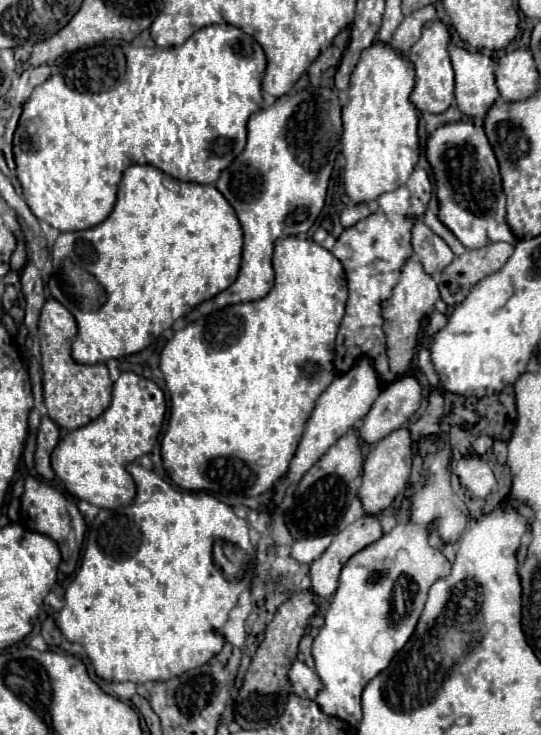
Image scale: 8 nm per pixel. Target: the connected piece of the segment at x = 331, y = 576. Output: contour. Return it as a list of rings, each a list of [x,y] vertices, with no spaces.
[[[364,516],[344,526],[324,550],[320,558],[310,564],[310,590],[320,598],[328,598],[336,592],[338,572],[354,552],[360,552],[366,544],[372,544],[382,536],[382,528],[374,516]]]

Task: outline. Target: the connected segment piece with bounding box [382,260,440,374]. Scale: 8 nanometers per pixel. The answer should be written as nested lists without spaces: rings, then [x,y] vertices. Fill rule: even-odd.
[[[406,260],[402,266],[400,282],[394,286],[392,296],[382,302],[382,318],[384,318],[384,332],[386,332],[386,352],[390,358],[390,370],[392,372],[406,372],[408,364],[414,358],[414,346],[416,336],[420,330],[420,322],[434,308],[434,302],[438,300],[438,286],[430,274],[424,272],[422,264],[416,260]]]

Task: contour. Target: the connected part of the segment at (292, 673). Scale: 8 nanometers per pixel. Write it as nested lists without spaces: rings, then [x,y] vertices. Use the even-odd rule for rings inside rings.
[[[294,660],[288,668],[288,680],[292,684],[294,694],[302,696],[302,698],[314,698],[318,694],[318,688],[322,686],[316,672],[312,668],[308,668],[304,662]]]

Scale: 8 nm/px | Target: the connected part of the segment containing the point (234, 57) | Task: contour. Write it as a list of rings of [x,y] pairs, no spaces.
[[[228,24],[204,26],[204,28],[196,30],[184,44],[172,46],[172,48],[158,48],[158,46],[146,48],[146,46],[132,46],[132,44],[126,44],[126,42],[122,42],[122,44],[104,42],[104,44],[96,44],[96,46],[90,46],[90,48],[76,50],[76,52],[60,58],[56,62],[56,66],[52,68],[50,78],[44,84],[40,84],[38,88],[34,88],[34,92],[26,100],[18,128],[14,132],[14,158],[16,158],[16,166],[18,166],[16,176],[20,180],[22,196],[28,204],[28,208],[32,210],[32,214],[38,220],[58,228],[60,232],[92,228],[92,226],[100,224],[102,220],[106,220],[106,216],[112,212],[118,182],[122,180],[122,172],[130,164],[156,166],[162,172],[166,172],[172,178],[182,180],[182,182],[214,184],[218,180],[220,172],[242,152],[242,148],[246,144],[246,120],[254,112],[258,112],[258,108],[262,108],[260,82],[262,82],[264,70],[266,70],[266,56],[264,56],[262,46],[252,36],[242,32],[240,28],[228,26]]]

